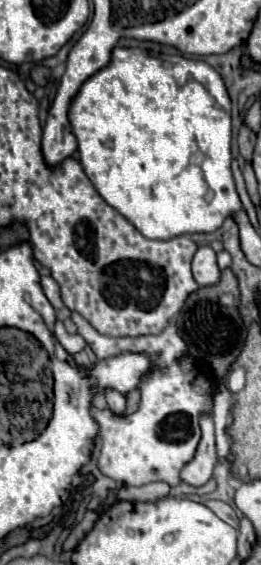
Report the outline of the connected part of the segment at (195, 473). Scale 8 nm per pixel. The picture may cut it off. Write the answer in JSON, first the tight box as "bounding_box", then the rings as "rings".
{"bounding_box":[182,415,216,485],"rings":[[[200,415],[202,437],[192,461],[188,461],[182,469],[182,481],[190,485],[204,485],[212,477],[212,469],[216,465],[216,445],[214,445],[214,423],[212,415]]]}

